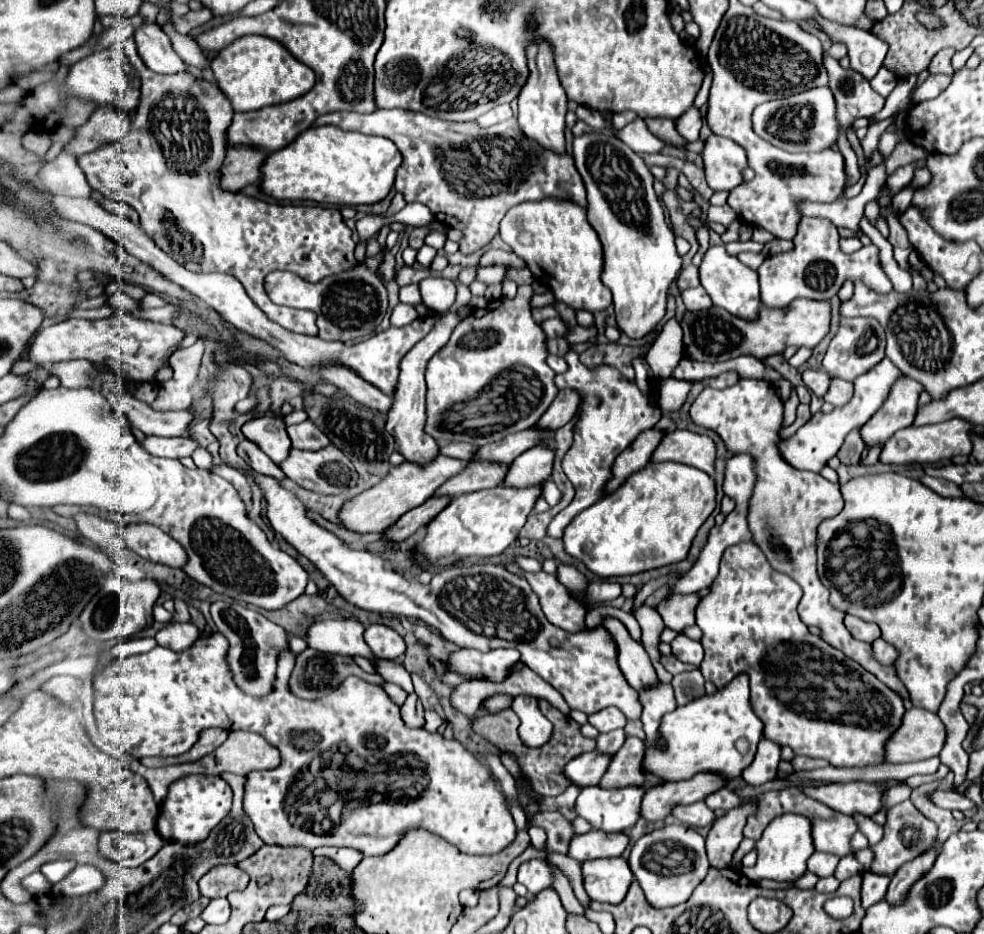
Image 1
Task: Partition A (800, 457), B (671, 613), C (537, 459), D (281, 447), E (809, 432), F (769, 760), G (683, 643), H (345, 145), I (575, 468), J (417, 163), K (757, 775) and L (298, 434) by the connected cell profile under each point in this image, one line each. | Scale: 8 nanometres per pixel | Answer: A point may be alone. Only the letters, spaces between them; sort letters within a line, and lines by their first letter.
A E
B
C
D
F K
G
H
I
J
L

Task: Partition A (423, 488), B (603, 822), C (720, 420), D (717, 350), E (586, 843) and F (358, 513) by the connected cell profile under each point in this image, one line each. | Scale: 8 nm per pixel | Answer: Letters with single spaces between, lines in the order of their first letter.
A F
B
C
D
E

